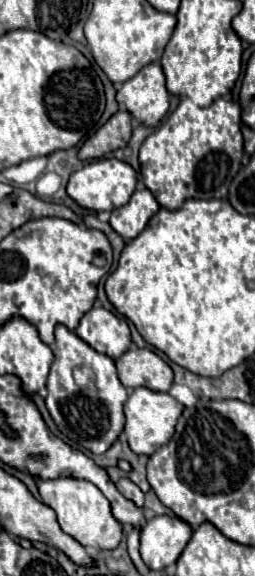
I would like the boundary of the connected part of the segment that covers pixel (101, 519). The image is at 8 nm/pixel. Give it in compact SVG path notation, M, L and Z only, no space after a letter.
M57 478L47 482L37 480L37 488L43 504L55 510L61 530L75 538L81 546L91 550L111 550L121 542L121 524L113 518L107 498L95 484L73 478Z

